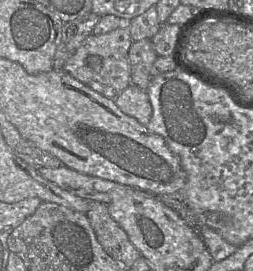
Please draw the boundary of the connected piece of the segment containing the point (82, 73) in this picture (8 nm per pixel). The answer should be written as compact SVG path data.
M129 23L105 33L91 34L81 43L75 53L67 60L63 70L101 95L115 99L131 85L128 52L132 44Z

